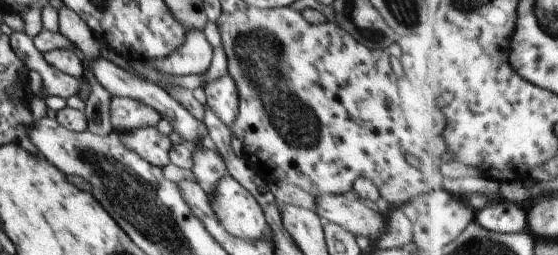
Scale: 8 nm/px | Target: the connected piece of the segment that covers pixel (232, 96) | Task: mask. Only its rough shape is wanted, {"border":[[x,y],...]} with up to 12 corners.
{"border":[[227,72],[203,88],[206,105],[230,127],[238,89]]}

